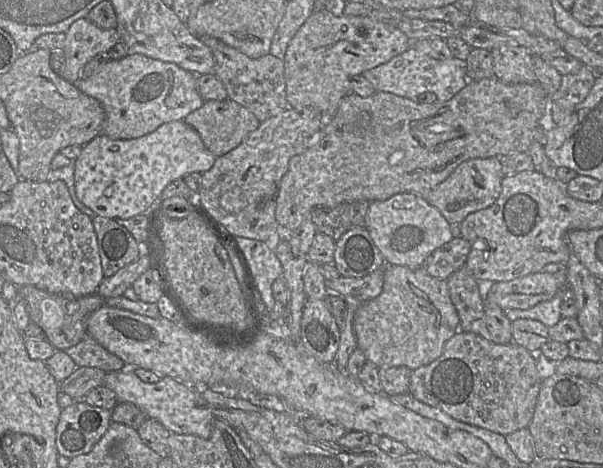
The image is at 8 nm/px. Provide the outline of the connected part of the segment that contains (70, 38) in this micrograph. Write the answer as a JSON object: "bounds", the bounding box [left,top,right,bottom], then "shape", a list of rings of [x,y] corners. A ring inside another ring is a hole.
{"bounds":[59,17,120,83],"shape":[[[86,17],[74,21],[65,34],[63,50],[66,60],[59,75],[69,83],[80,79],[82,68],[94,56],[108,52],[120,42],[116,28],[99,28]]]}

